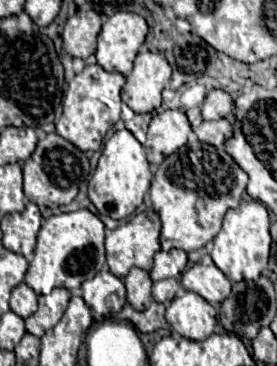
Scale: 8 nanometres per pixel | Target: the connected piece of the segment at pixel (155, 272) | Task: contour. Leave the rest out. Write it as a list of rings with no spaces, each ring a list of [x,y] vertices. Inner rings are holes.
[[[172,249],[172,251],[158,251],[154,255],[154,267],[150,271],[150,277],[154,281],[160,279],[168,279],[168,277],[178,277],[184,267],[186,267],[186,253],[180,249]]]

